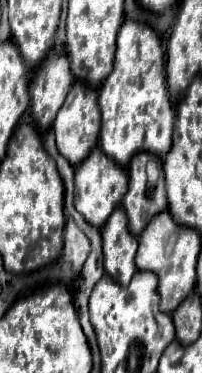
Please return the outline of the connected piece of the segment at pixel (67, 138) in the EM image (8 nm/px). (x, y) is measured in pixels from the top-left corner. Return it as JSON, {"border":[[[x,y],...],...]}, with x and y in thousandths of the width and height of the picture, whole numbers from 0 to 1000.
{"border":[[[371,217],[351,244],[332,249],[322,282],[292,292],[282,319],[262,330],[262,351],[282,367],[282,394],[312,421],[332,421],[342,437],[381,442],[401,437],[401,421],[421,426],[441,416],[441,399],[480,389],[490,373],[490,340],[500,340],[500,303],[480,282],[480,239],[431,228],[431,217]]]}

